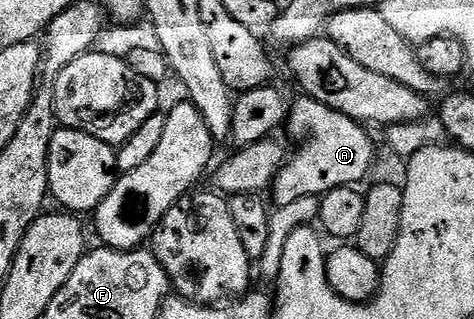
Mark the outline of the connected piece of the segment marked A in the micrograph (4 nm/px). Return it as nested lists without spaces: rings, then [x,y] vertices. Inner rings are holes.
[[[300,95],[296,102],[291,102],[287,113],[286,130],[296,141],[304,141],[300,145],[300,150],[296,154],[287,158],[286,164],[281,169],[276,181],[272,184],[270,197],[277,206],[283,207],[290,203],[295,203],[298,199],[306,196],[316,196],[321,198],[331,189],[338,187],[359,186],[360,180],[372,169],[372,160],[376,157],[376,149],[372,146],[372,141],[368,138],[369,130],[361,122],[354,120],[353,117],[342,115],[322,103],[318,103],[314,98],[307,95]]]

